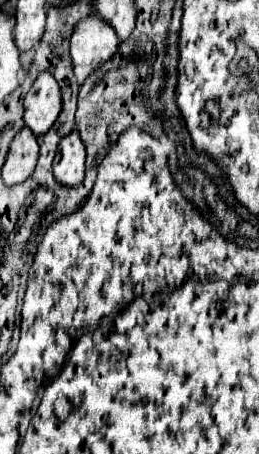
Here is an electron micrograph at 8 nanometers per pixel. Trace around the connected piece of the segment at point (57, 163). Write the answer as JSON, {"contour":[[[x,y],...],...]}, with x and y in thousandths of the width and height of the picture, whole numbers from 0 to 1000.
{"contour":[[[274,289],[236,306],[212,333],[205,390],[243,412],[290,412],[320,399],[320,385],[328,385],[328,324],[297,289]]]}

